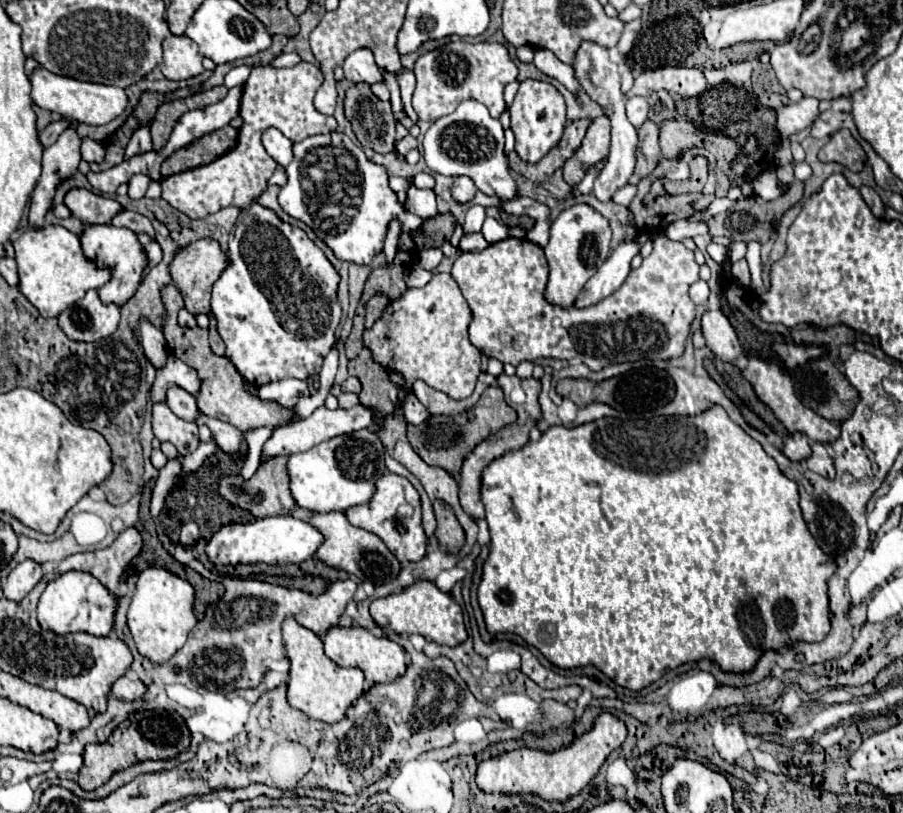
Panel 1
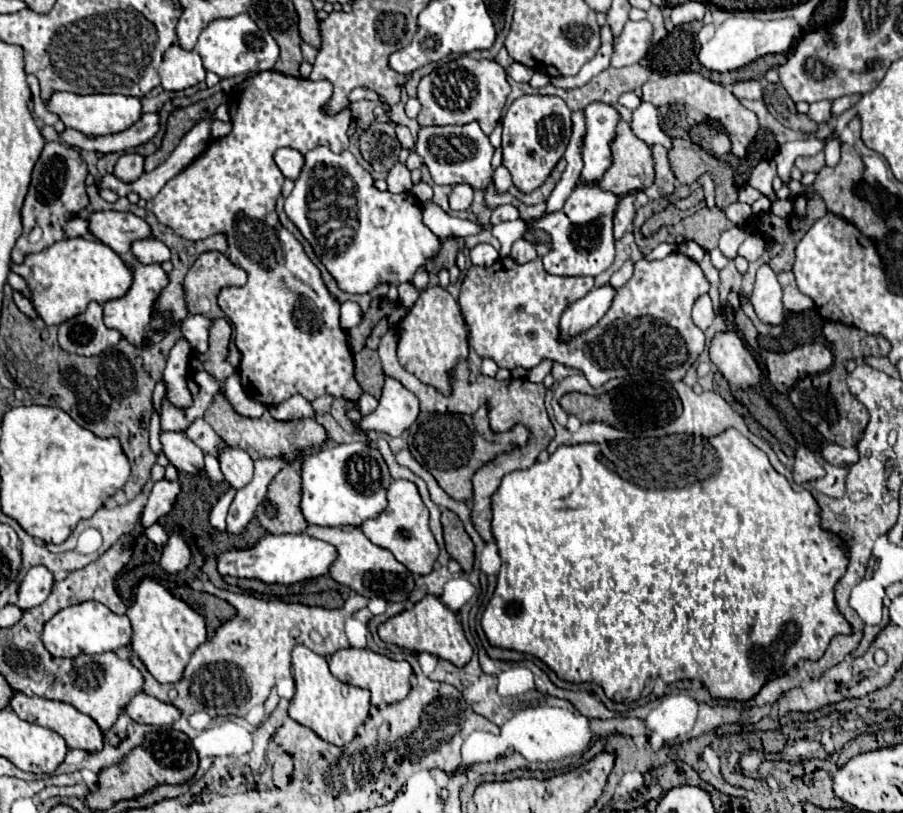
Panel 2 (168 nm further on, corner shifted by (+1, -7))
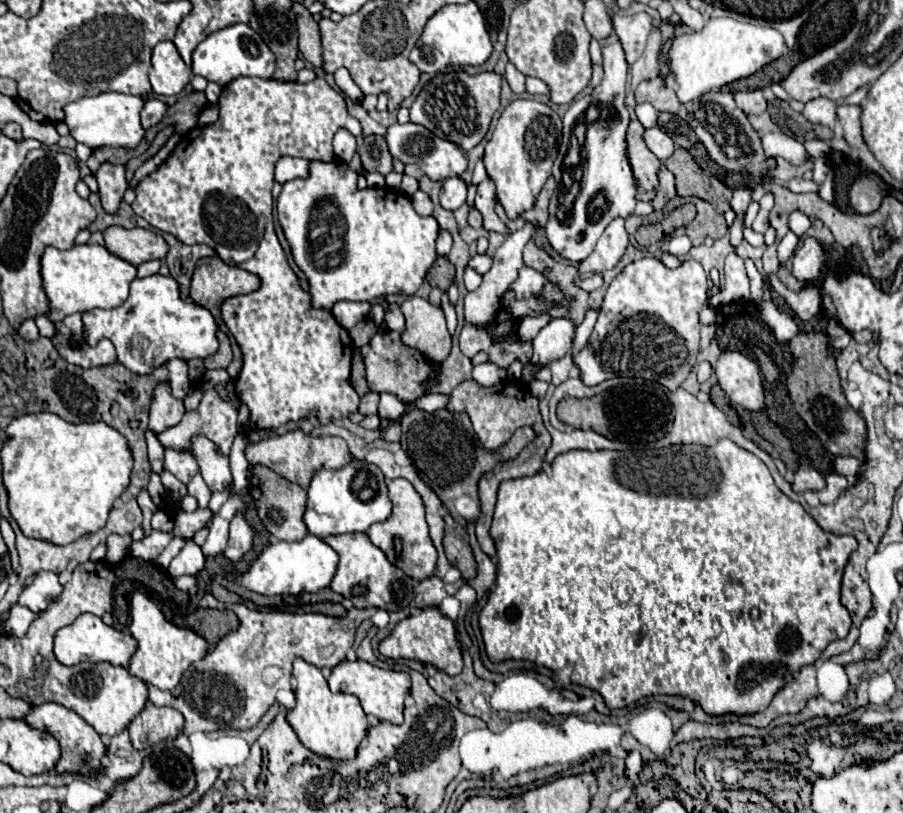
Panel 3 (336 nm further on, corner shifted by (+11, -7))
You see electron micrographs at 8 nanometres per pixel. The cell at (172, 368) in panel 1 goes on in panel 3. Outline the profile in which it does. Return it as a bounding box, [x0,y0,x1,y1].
[158,370,240,454]

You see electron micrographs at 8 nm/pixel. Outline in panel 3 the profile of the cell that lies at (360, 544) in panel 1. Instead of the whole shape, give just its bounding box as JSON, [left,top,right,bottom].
[324,532,414,612]

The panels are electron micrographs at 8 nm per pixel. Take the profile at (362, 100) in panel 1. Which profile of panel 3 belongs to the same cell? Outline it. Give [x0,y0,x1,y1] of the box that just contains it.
[356,136,392,176]

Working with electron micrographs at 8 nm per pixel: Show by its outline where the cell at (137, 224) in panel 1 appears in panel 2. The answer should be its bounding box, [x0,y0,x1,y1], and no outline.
[132,238,170,264]

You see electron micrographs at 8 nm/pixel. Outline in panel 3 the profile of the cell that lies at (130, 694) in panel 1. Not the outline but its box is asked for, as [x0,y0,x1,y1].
[128,702,184,750]

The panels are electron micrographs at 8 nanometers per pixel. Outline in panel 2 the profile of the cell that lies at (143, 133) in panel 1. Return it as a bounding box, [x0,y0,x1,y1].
[114,154,144,184]

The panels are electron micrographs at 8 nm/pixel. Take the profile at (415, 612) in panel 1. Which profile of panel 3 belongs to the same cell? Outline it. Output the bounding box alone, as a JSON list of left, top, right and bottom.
[378,606,462,676]

